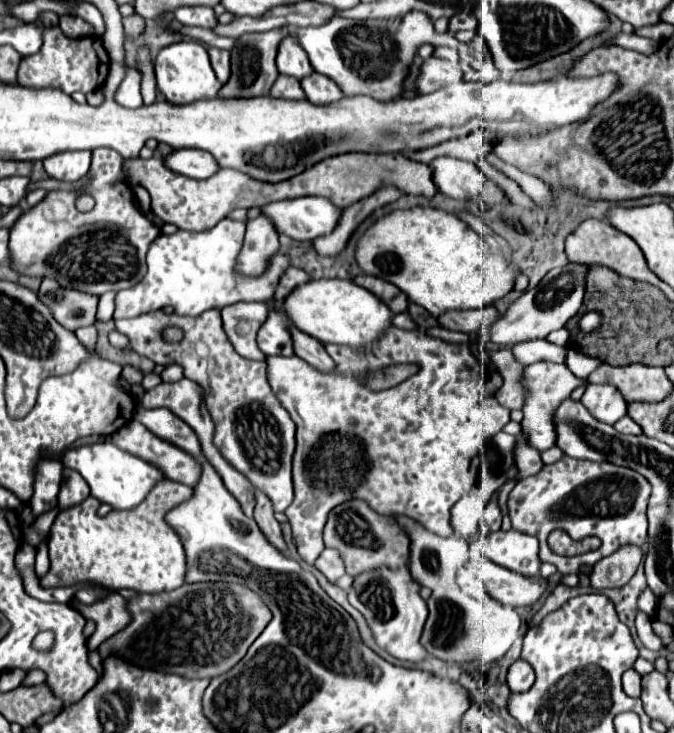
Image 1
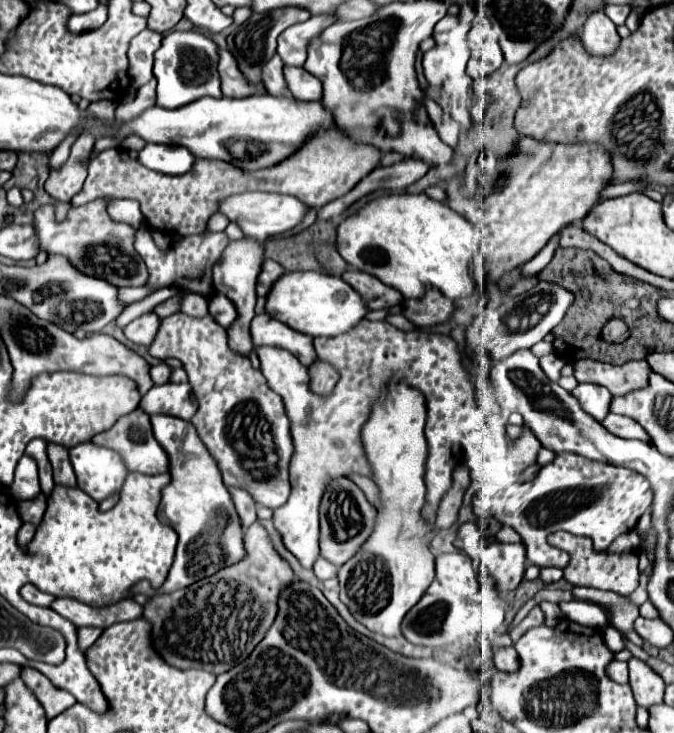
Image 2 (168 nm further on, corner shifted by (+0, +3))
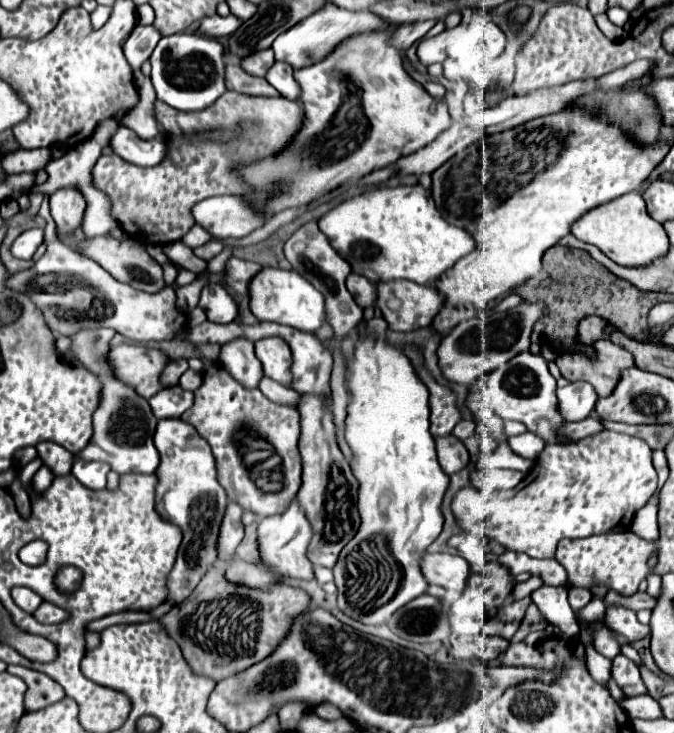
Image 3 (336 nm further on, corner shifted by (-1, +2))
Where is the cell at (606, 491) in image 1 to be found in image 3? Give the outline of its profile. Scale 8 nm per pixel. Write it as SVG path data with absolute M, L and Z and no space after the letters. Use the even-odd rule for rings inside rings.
M615 431L595 433L573 443L547 443L535 465L527 471L518 471L521 483L512 489L487 489L487 502L483 495L467 485L459 489L451 501L451 513L463 531L471 531L475 525L485 524L486 536L495 539L509 551L525 553L535 559L549 559L555 555L557 543L561 539L591 537L609 531L627 531L633 523L635 513L647 503L647 499L657 489L657 473L651 463L651 447L639 437L631 437Z

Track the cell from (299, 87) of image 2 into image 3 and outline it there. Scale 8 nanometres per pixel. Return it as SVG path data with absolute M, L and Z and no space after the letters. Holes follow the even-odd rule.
M275 61L273 67L269 69L269 73L265 75L265 79L287 99L299 99L299 85L297 81L293 79L293 67L289 63L281 63L281 61Z

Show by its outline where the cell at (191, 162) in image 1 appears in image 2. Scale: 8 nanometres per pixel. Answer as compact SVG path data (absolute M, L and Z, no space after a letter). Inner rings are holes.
M146 144L138 160L150 170L174 176L190 172L196 164L196 156L192 156L188 148L176 148L166 144Z

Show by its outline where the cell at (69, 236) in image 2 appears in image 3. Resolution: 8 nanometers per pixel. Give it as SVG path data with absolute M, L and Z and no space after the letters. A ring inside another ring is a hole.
M95 237L95 239L87 239L85 243L81 243L81 253L91 257L93 261L97 261L107 273L111 273L117 281L127 283L139 291L147 291L147 293L157 293L165 287L163 281L163 267L147 253L145 245L137 243L137 241L117 241L113 237Z

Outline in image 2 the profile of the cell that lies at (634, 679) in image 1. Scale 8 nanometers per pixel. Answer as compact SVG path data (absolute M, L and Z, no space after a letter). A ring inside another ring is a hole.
M614 660L614 662L608 666L608 676L610 676L614 682L618 682L618 684L628 684L628 664Z

